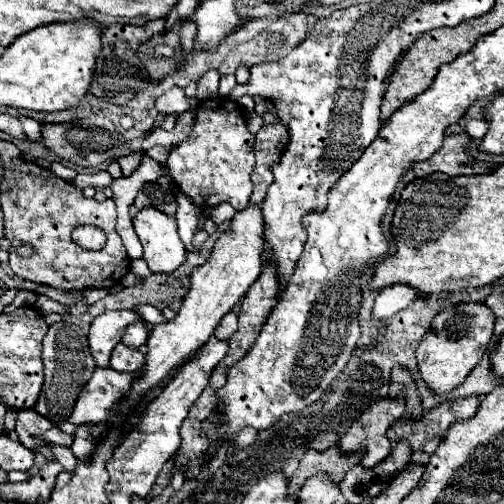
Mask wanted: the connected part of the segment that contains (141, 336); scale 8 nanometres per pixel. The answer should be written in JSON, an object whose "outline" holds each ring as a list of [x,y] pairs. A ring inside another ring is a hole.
{"outline":[[[129,324],[125,328],[125,336],[123,336],[123,344],[129,348],[139,348],[141,344],[145,344],[149,336],[149,326],[147,324]]]}

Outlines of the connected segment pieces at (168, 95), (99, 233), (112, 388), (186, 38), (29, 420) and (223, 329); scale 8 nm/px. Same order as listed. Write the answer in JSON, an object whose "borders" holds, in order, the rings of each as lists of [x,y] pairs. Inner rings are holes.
{"borders":[[[[173,86],[173,88],[167,90],[161,98],[157,98],[155,108],[157,108],[159,112],[165,112],[165,114],[169,114],[169,112],[181,114],[181,112],[187,112],[187,110],[195,110],[195,108],[199,106],[199,102],[201,102],[201,100],[199,100],[197,96],[189,98],[189,96],[185,96],[185,90],[183,90],[183,88]]],[[[83,225],[75,230],[73,240],[79,242],[81,248],[99,250],[99,248],[103,248],[103,244],[107,242],[107,234],[97,226]]],[[[95,368],[91,380],[81,390],[77,404],[67,418],[71,424],[85,424],[85,422],[103,422],[115,408],[115,400],[127,392],[127,384],[131,384],[131,376],[135,372],[115,372],[113,368]]],[[[183,24],[183,28],[181,28],[181,44],[183,44],[185,50],[191,50],[193,38],[195,38],[195,26],[193,24]]],[[[15,410],[17,422],[15,422],[15,432],[21,438],[21,444],[29,450],[35,450],[37,446],[43,444],[61,444],[61,446],[71,446],[73,436],[63,434],[59,428],[55,428],[45,416],[39,416],[39,412],[31,410]]],[[[227,312],[223,316],[223,320],[221,320],[221,324],[217,326],[217,332],[223,338],[231,338],[237,332],[237,314],[235,312]]]]}

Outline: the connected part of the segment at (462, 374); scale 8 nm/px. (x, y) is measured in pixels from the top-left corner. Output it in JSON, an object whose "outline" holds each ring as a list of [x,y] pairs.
{"outline":[[[475,302],[445,308],[433,318],[431,332],[427,332],[427,336],[423,336],[421,344],[417,346],[419,374],[431,392],[447,394],[465,382],[469,372],[479,364],[487,350],[493,334],[493,320],[493,312],[485,304]]]}

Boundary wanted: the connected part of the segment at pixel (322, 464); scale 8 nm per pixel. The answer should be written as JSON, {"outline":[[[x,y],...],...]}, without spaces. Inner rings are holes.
{"outline":[[[339,446],[329,448],[329,450],[325,450],[325,452],[315,452],[315,450],[311,450],[311,452],[307,452],[307,456],[303,456],[297,472],[295,472],[293,478],[289,480],[289,494],[299,492],[301,486],[305,484],[305,480],[307,480],[309,476],[313,476],[313,474],[319,474],[319,472],[325,474],[325,476],[329,476],[335,484],[339,484],[339,482],[343,480],[345,472],[347,472],[351,466],[359,464],[359,460],[361,460],[361,452],[351,454],[351,456],[343,456],[343,454],[339,452]]]}

